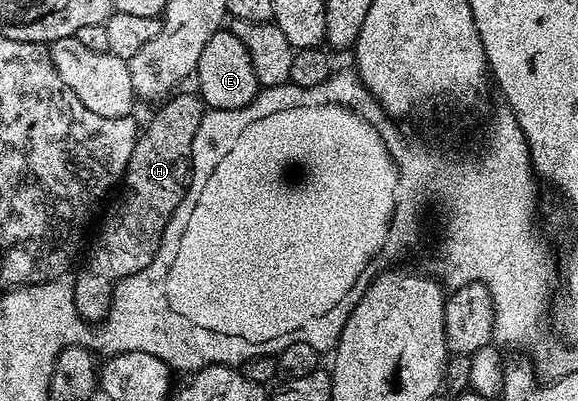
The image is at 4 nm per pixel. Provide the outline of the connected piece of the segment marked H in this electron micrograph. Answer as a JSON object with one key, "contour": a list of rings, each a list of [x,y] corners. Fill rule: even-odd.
{"contour":[[[171,94],[162,104],[167,103],[155,113],[154,120],[141,128],[126,166],[122,196],[107,213],[86,268],[79,273],[78,279],[73,280],[76,309],[87,321],[106,318],[110,297],[119,279],[140,273],[140,269],[152,265],[164,237],[164,229],[186,196],[192,170],[192,141],[196,137],[196,129],[200,129],[204,104],[197,94],[178,94]]]}

